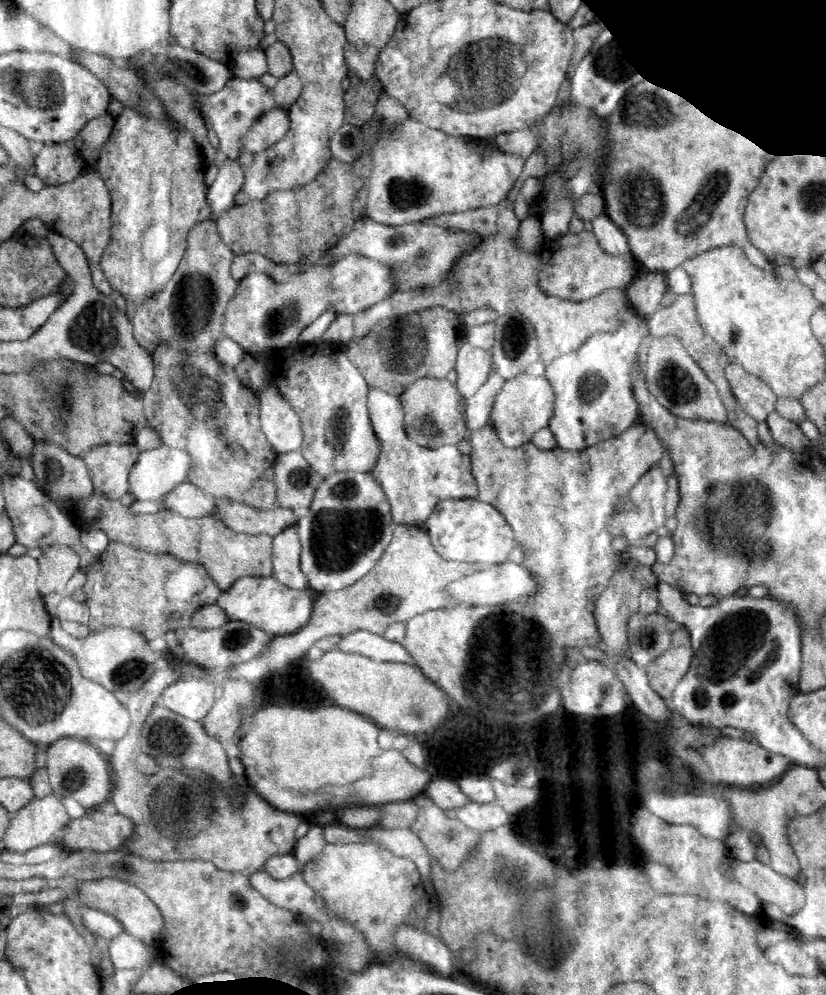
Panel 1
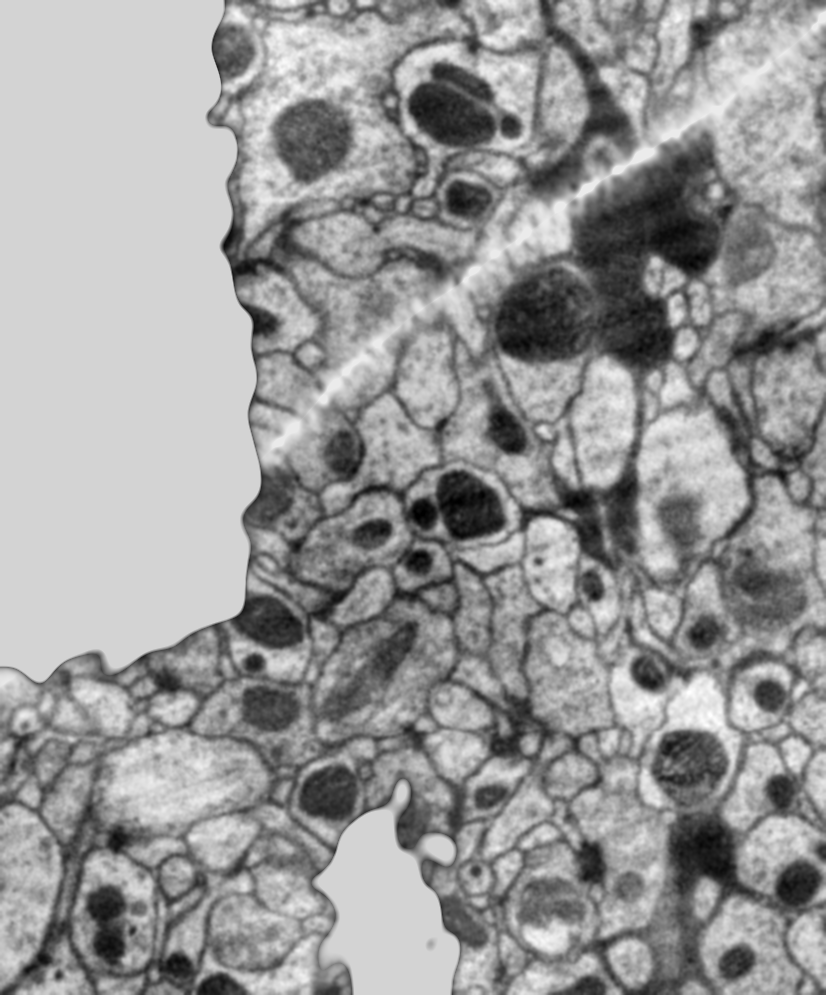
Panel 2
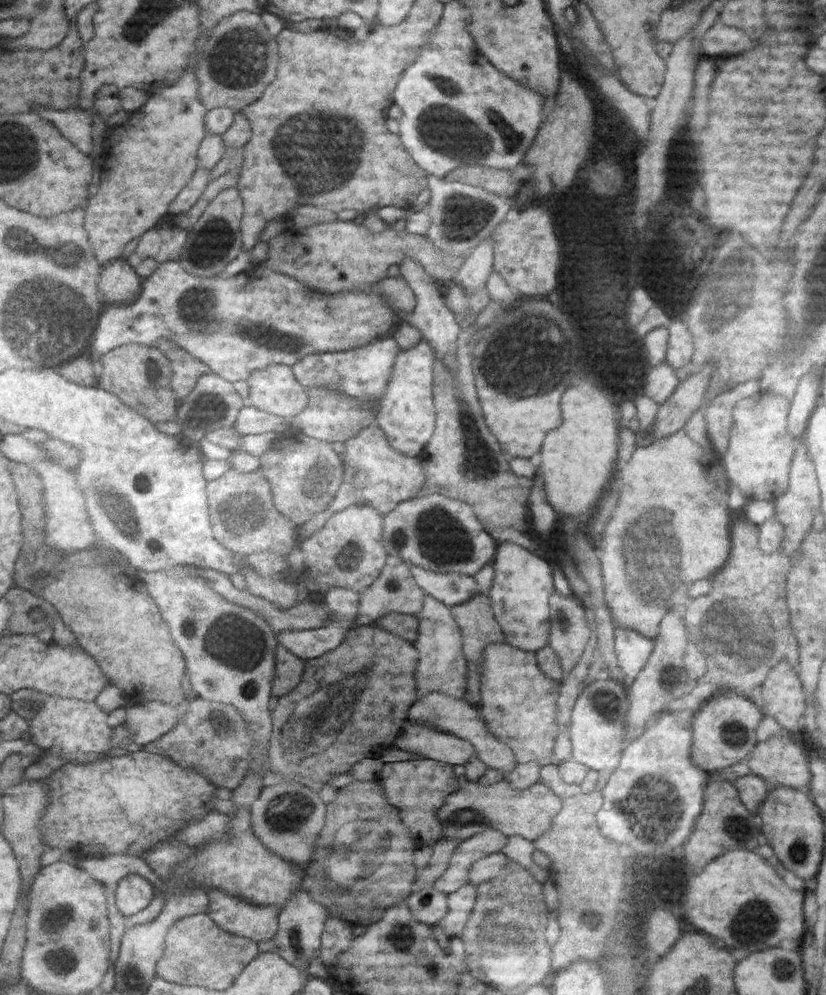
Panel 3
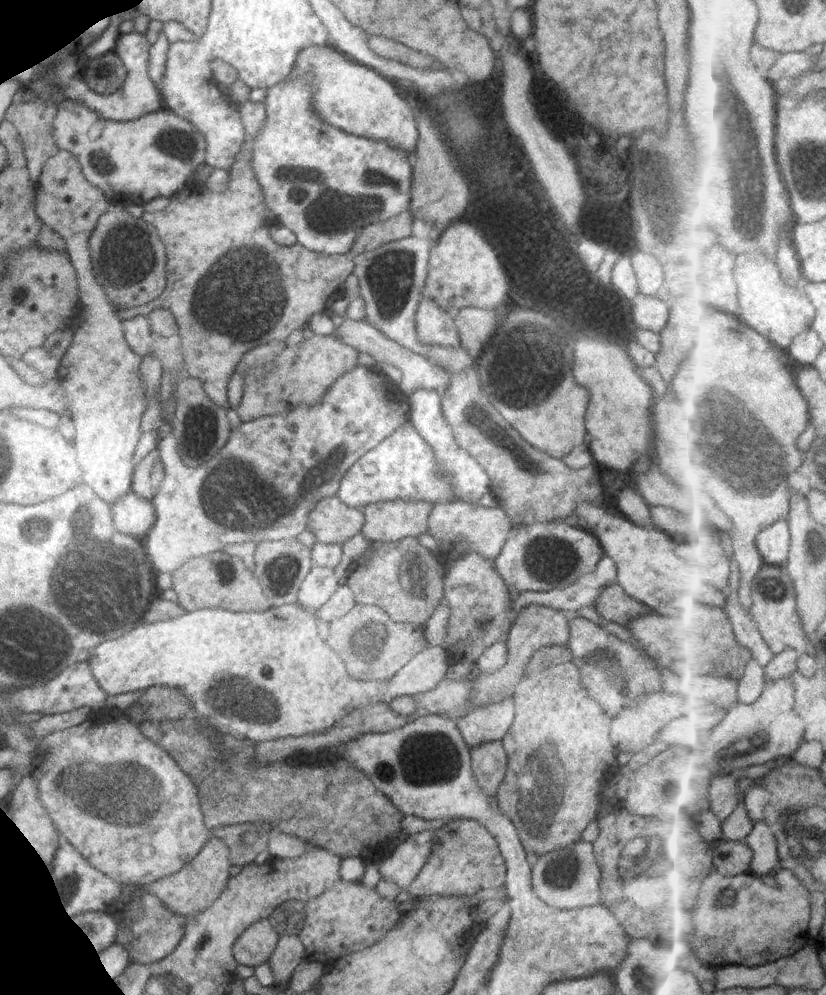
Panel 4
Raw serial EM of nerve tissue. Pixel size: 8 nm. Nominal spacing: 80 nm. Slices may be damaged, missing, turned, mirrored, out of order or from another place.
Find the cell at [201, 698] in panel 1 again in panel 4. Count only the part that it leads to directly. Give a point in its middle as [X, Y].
[775, 541]

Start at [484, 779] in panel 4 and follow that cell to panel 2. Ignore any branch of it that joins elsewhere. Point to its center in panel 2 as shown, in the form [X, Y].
[327, 639]

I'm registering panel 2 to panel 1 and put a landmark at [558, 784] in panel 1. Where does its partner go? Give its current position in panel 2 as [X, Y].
[648, 233]

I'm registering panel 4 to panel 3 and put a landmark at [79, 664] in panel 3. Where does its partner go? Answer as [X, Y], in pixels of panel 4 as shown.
[308, 859]

